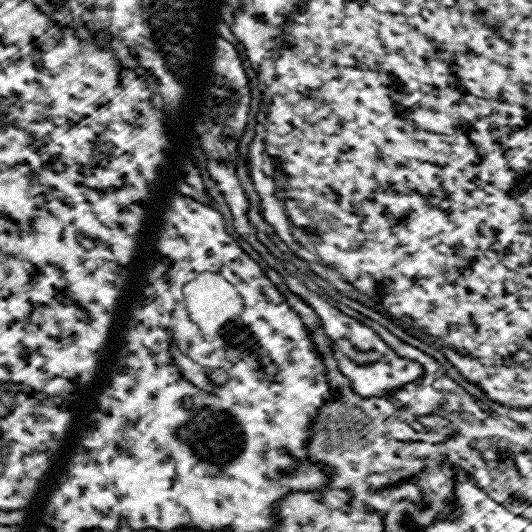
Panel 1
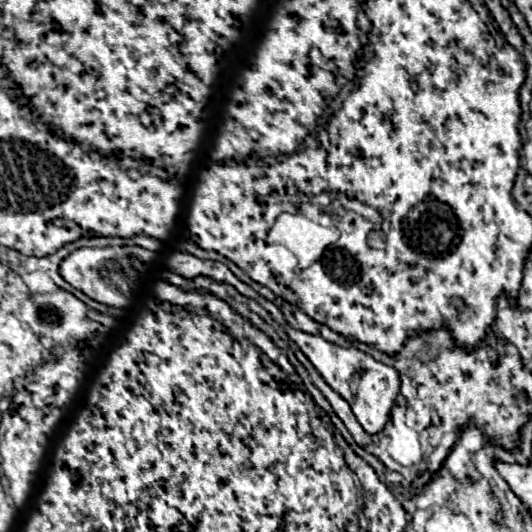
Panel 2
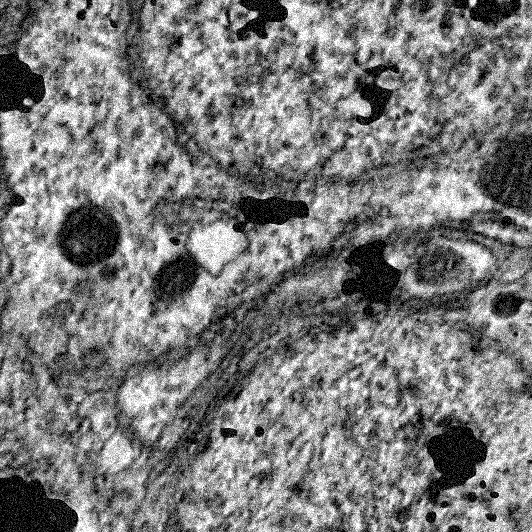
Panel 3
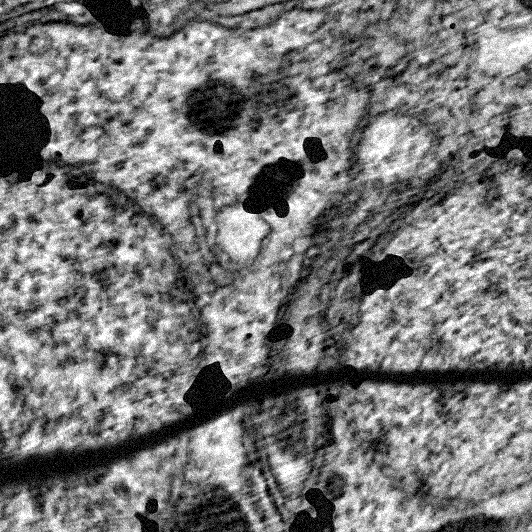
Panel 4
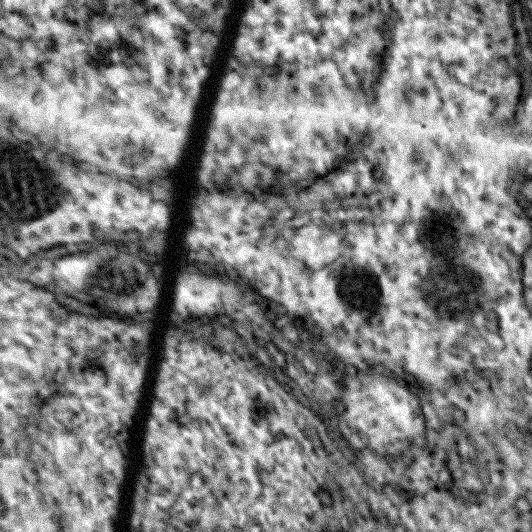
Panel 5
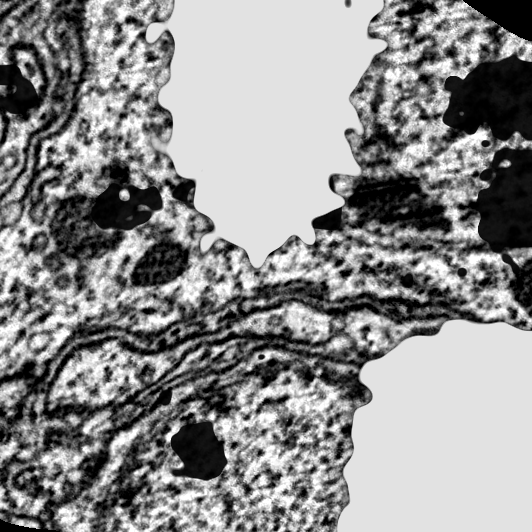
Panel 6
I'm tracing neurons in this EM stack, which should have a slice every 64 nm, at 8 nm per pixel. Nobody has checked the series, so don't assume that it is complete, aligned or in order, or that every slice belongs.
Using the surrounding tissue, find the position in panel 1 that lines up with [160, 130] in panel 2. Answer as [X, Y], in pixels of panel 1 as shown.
[143, 152]

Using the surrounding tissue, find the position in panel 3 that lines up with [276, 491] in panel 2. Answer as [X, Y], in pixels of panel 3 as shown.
[246, 496]

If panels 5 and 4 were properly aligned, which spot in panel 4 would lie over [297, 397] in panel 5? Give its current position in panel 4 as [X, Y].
[396, 228]

